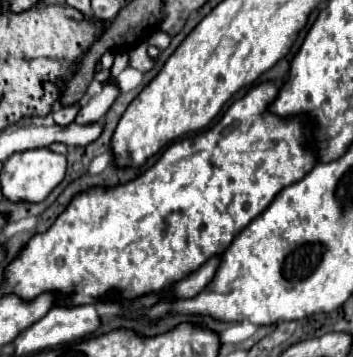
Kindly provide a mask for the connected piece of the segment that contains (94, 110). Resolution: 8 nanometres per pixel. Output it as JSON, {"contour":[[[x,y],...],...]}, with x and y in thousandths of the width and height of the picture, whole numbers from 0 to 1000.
{"contour":[[[303,232],[280,266],[258,272],[252,289],[241,289],[224,305],[212,339],[224,350],[241,350],[241,345],[269,345],[269,339],[292,333],[292,322],[309,311],[309,300],[314,300],[314,289],[326,283],[331,266],[337,266],[337,249],[326,244],[326,232]]]}

